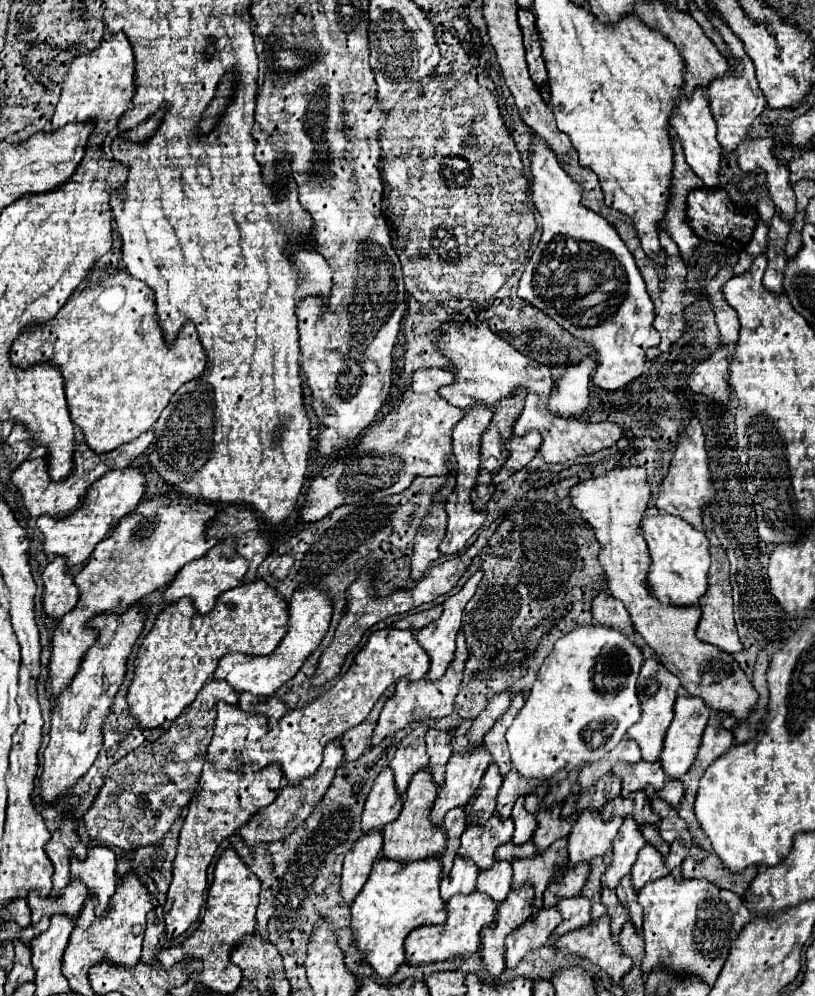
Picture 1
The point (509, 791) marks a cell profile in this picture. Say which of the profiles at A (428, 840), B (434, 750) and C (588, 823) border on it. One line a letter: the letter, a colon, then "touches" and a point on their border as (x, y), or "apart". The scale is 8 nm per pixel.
A: apart
B: apart
C: apart

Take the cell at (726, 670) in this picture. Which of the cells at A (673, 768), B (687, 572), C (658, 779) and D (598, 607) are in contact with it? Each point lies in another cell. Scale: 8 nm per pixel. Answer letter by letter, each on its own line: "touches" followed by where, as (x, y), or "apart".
A: touches (702, 700)
B: touches (648, 572)
C: apart
D: touches (618, 600)

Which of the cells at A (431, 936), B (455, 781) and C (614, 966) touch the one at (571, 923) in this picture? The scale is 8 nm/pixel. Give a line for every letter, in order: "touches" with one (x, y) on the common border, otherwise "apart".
A: apart
B: apart
C: touches (571, 930)

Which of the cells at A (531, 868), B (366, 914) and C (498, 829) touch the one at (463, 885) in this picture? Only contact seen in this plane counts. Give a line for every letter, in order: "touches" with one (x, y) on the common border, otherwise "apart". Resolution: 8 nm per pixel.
A: apart
B: touches (439, 891)
C: touches (471, 859)

